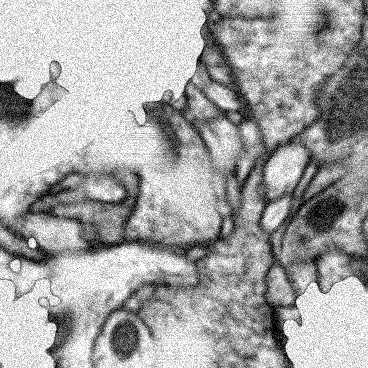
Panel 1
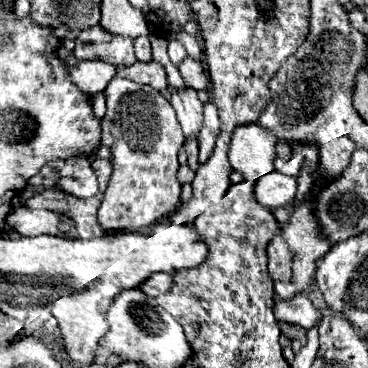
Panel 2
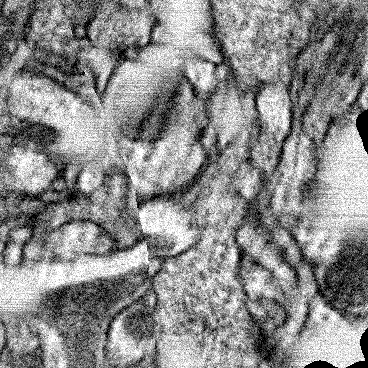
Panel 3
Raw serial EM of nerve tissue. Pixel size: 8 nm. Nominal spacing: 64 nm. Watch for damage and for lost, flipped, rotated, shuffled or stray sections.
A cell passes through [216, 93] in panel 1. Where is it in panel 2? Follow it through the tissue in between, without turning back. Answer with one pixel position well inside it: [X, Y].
[194, 72]

